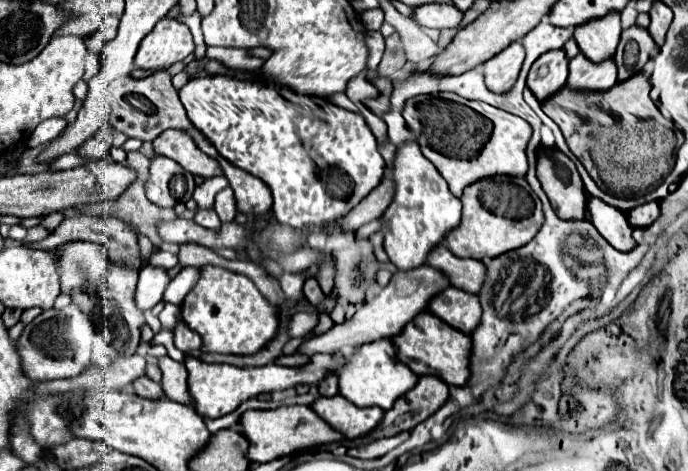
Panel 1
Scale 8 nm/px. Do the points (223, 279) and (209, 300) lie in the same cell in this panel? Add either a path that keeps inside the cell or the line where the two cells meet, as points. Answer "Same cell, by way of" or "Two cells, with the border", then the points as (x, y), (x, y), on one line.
Same cell, by way of (214, 288)

